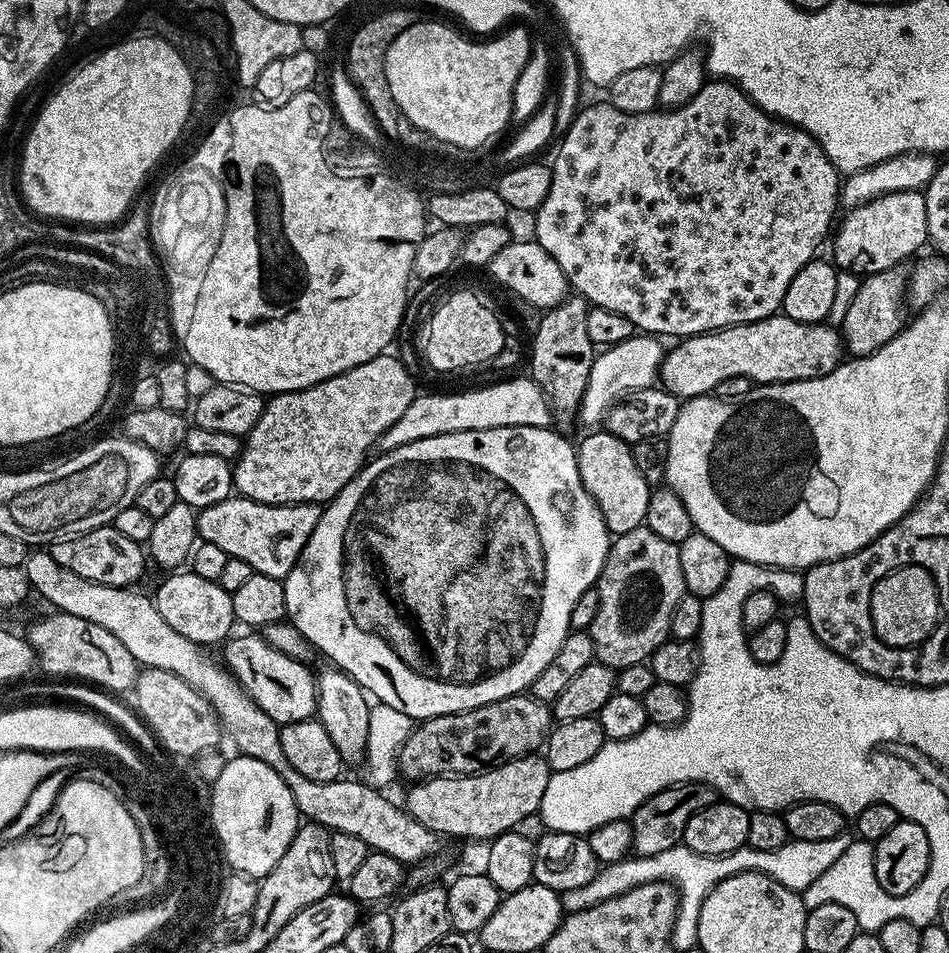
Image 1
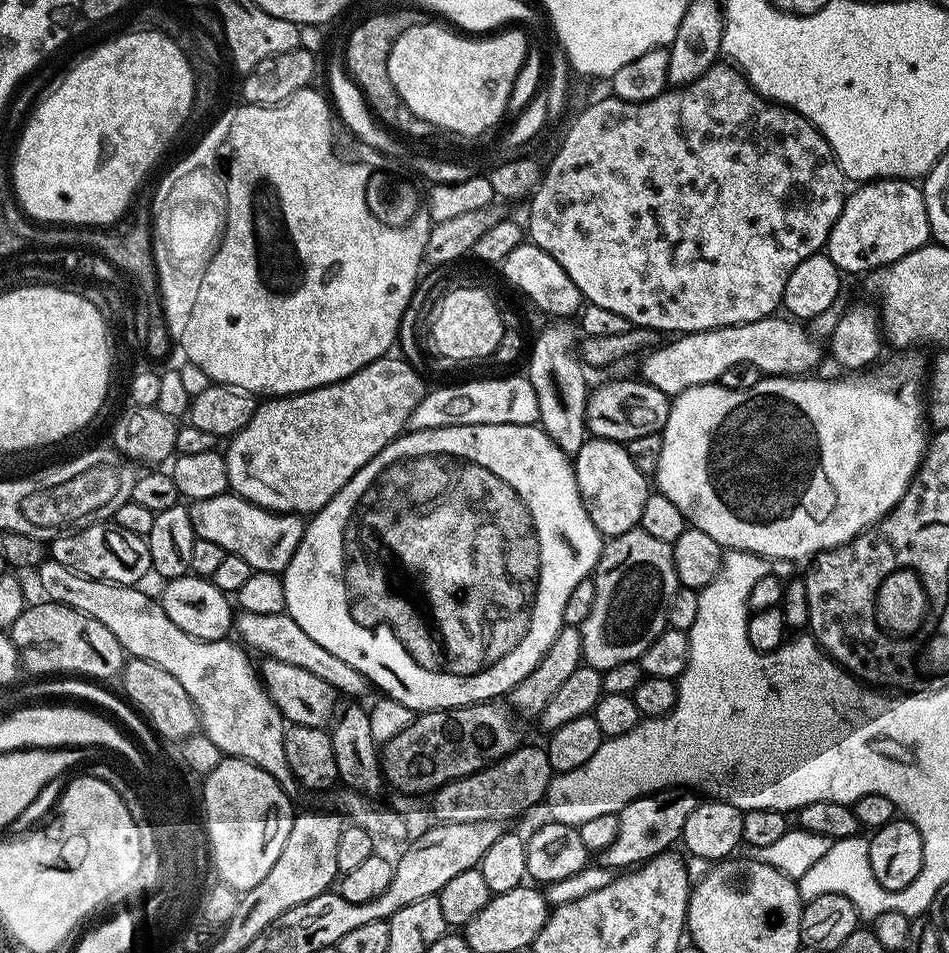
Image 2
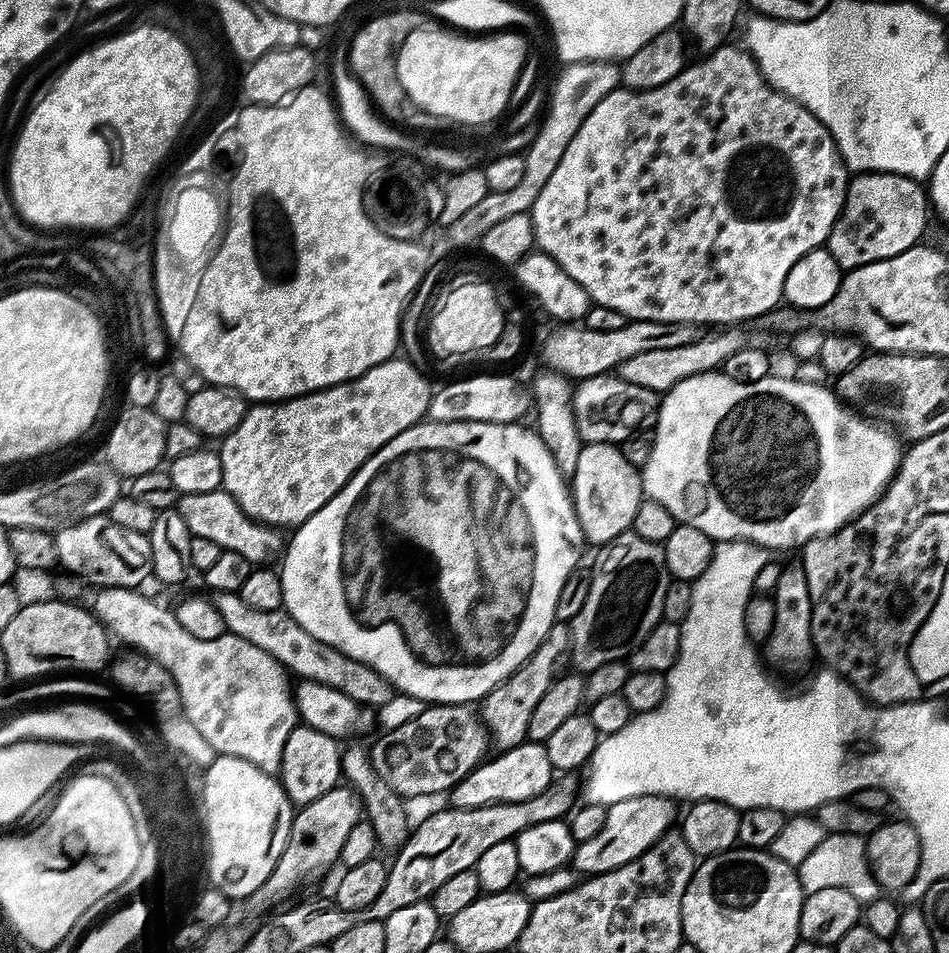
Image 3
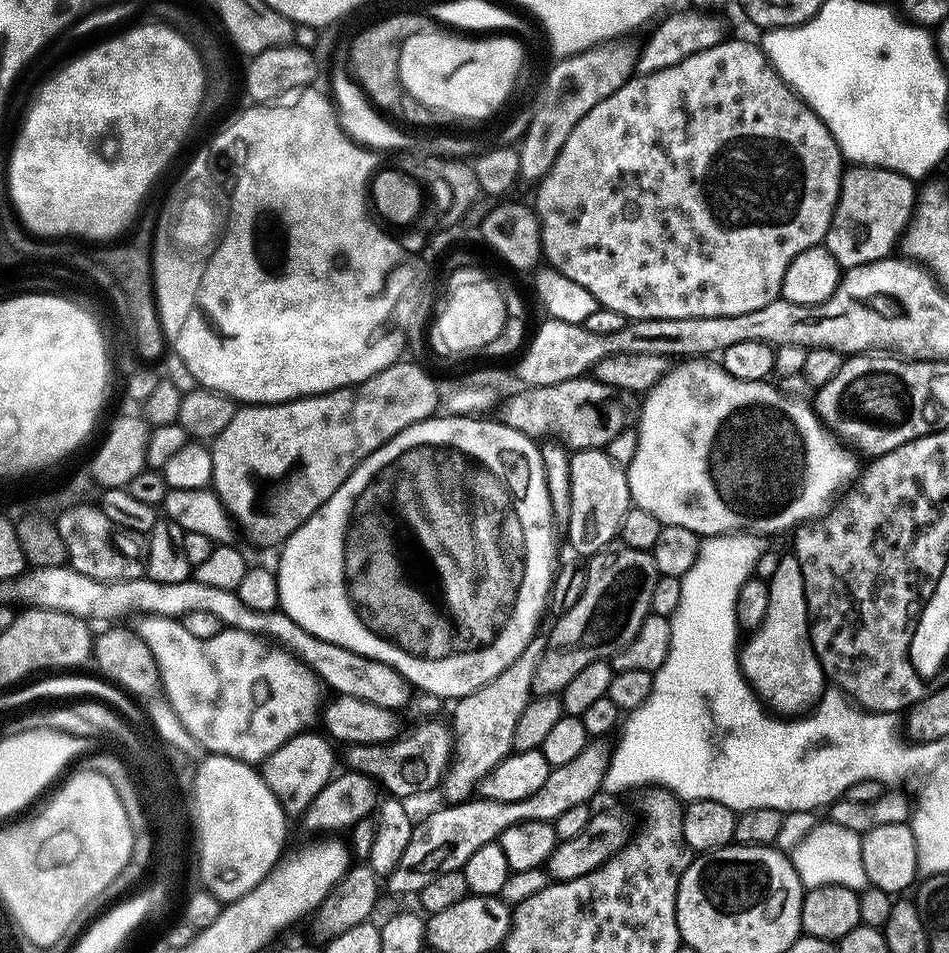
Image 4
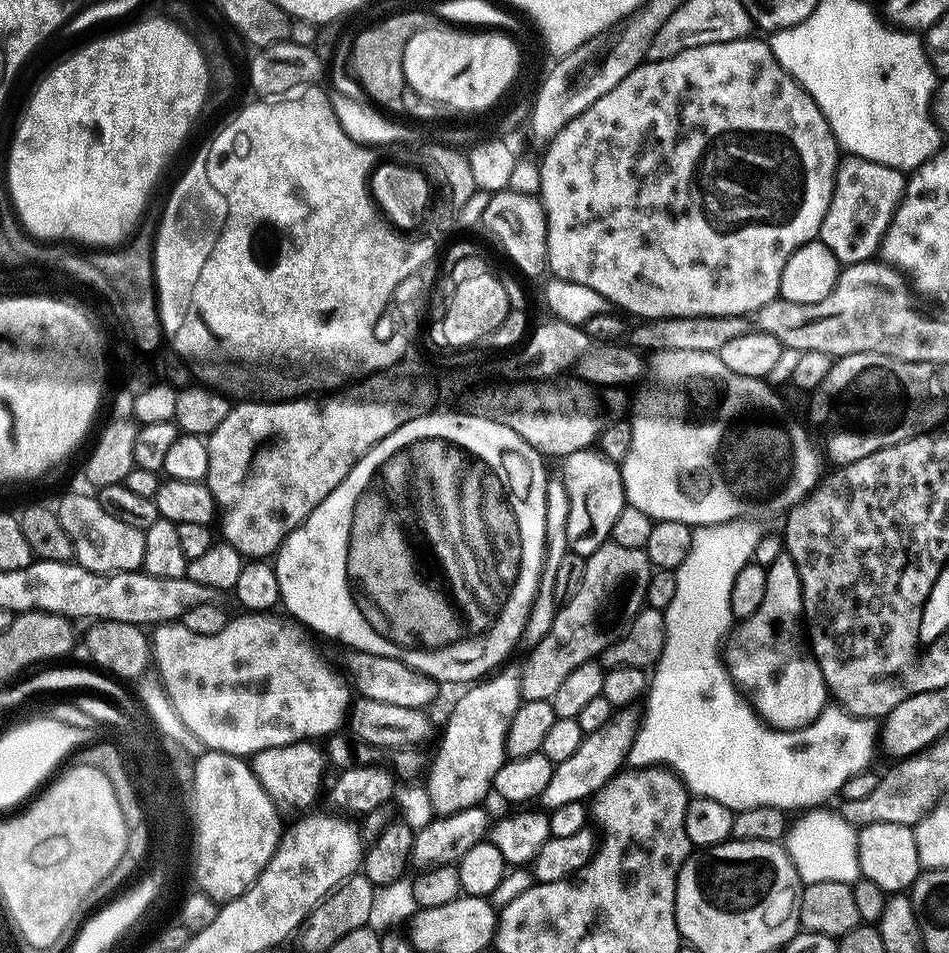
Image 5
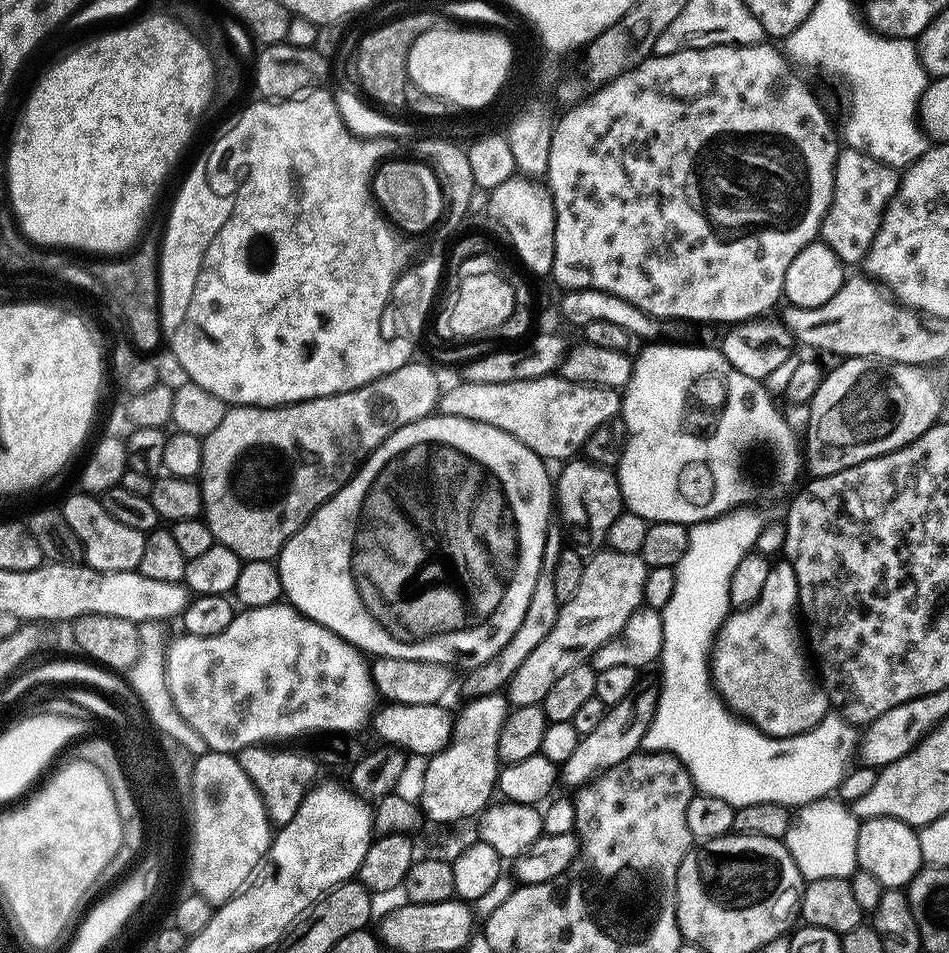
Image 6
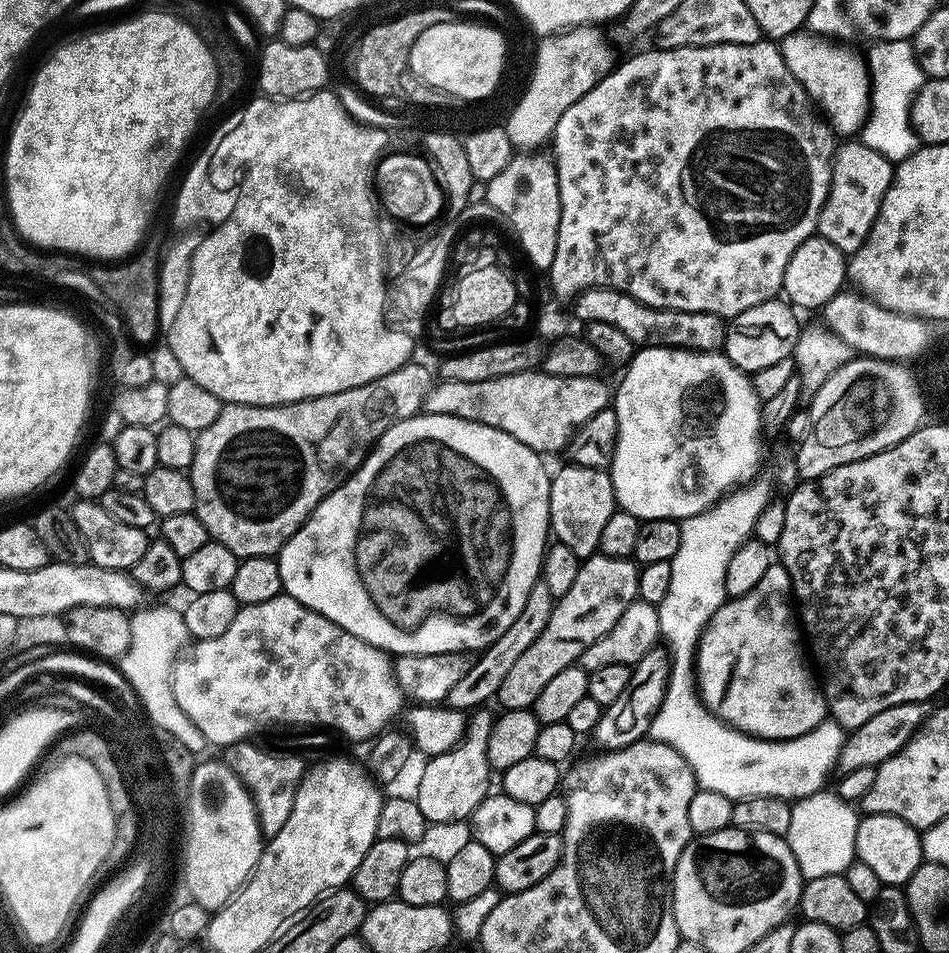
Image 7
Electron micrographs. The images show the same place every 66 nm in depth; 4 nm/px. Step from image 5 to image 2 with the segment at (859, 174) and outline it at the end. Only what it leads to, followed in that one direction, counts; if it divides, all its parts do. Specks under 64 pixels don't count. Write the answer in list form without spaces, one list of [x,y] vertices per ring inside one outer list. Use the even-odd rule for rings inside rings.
[[[881,178],[859,185],[857,192],[847,193],[842,210],[834,222],[828,235],[826,254],[839,268],[841,273],[861,272],[867,274],[878,268],[886,268],[898,258],[918,250],[922,245],[929,243],[932,231],[926,214],[924,189],[919,183],[908,178]]]

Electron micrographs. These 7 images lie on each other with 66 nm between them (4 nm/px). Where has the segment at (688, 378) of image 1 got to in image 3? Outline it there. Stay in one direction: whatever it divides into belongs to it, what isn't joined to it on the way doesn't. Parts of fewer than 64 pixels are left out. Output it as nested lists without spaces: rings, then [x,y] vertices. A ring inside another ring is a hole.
[[[716,330],[713,336],[701,335],[690,346],[677,346],[670,350],[650,350],[634,358],[626,358],[618,369],[619,379],[631,384],[633,389],[645,388],[657,394],[670,391],[678,382],[690,378],[699,372],[715,372],[738,350],[746,346],[746,340],[740,330]]]

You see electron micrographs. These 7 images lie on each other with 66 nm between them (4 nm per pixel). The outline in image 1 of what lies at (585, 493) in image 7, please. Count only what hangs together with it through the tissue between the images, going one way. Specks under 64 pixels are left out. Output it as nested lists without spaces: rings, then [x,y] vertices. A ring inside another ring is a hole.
[[[606,430],[589,432],[592,433],[584,441],[579,441],[576,449],[578,474],[582,478],[582,486],[586,486],[590,498],[598,506],[609,533],[613,537],[621,536],[644,524],[652,488],[646,478],[642,478],[638,466],[634,466],[631,444]]]

